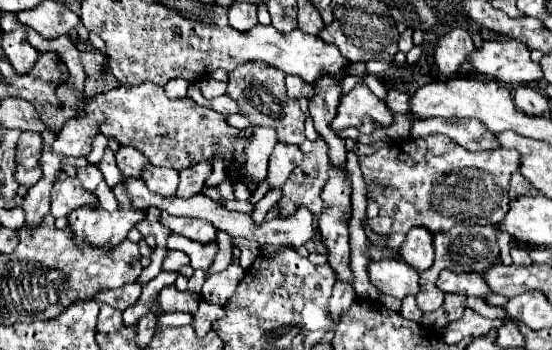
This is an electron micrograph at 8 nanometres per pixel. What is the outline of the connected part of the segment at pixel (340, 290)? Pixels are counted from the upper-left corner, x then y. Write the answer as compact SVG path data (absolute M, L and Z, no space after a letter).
M338 280L334 284L334 292L330 298L330 314L334 318L334 322L340 322L340 312L350 308L350 304L356 300L356 292L354 286L350 282L342 282Z

